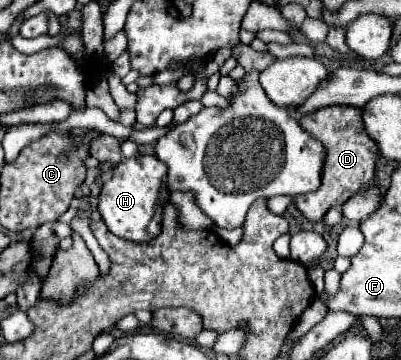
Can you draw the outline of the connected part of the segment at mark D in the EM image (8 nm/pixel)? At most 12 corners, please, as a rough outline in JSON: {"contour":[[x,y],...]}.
{"contour":[[330,105],[300,123],[326,147],[320,189],[294,197],[312,223],[374,179],[378,143],[362,109]]}

